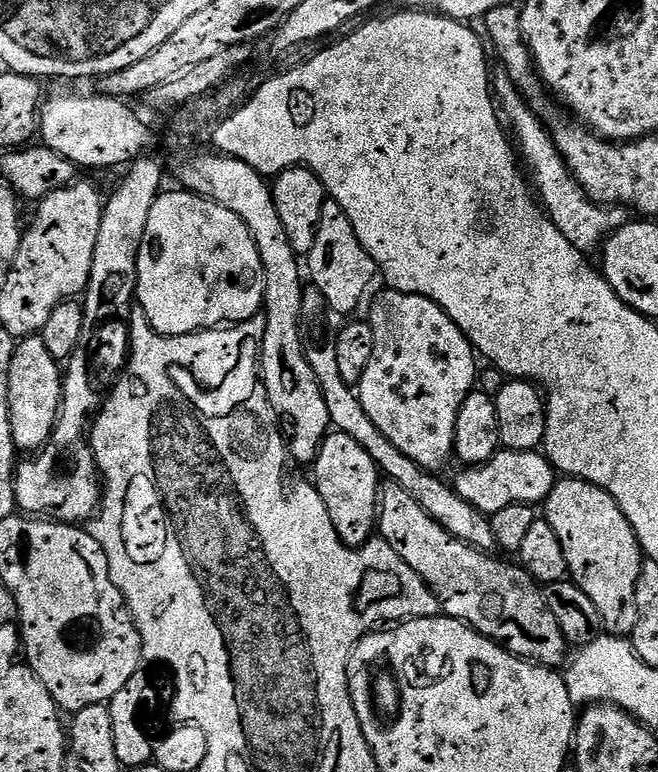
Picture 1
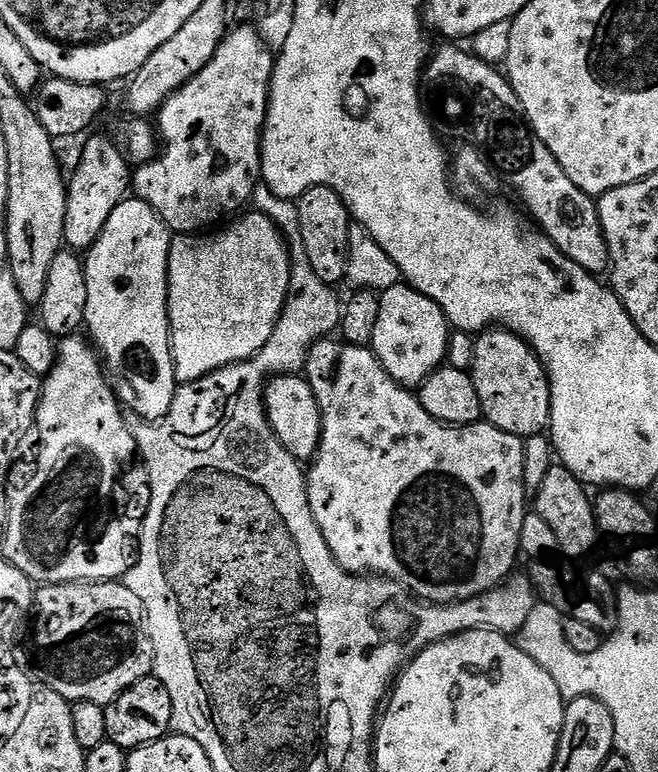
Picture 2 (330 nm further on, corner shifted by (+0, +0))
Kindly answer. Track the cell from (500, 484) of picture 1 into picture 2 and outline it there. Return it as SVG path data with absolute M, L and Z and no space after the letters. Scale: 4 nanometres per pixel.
M336 338L317 340L316 345L308 352L306 379L314 390L314 398L318 398L322 414L320 449L311 461L312 469L309 467L306 472L308 501L314 514L314 522L318 522L322 538L326 538L326 546L330 546L334 558L347 572L387 576L389 580L397 580L413 597L426 600L430 604L453 604L459 600L474 598L498 587L513 575L512 567L516 564L516 556L521 555L520 535L522 518L526 511L524 440L521 437L506 430L498 430L487 422L459 426L446 426L438 422L430 414L426 414L415 391L403 388L398 382L394 382L394 378L390 378L390 374L386 374L382 362L368 346L346 344Z

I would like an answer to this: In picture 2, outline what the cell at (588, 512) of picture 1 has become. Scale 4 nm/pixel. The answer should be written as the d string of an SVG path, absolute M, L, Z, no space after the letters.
M553 466L550 474L542 482L542 486L534 494L534 510L542 514L542 519L554 529L560 547L559 555L569 556L569 561L580 562L601 543L600 527L596 524L596 510L593 497L588 497L589 489L580 483L575 474L563 466Z

